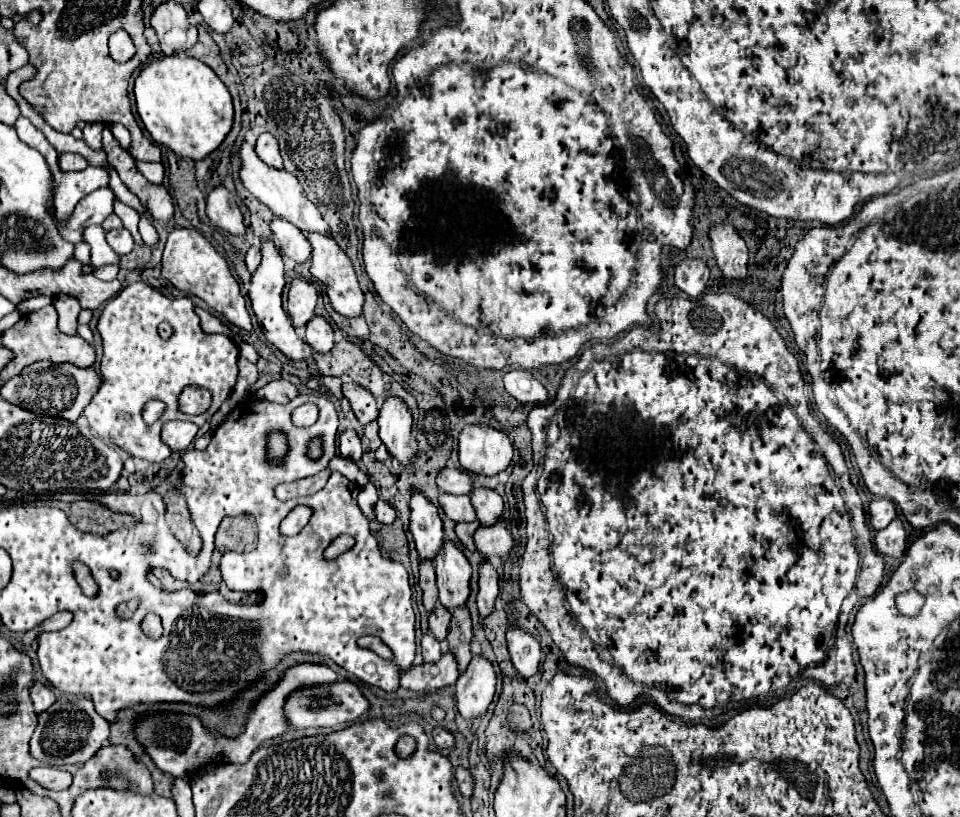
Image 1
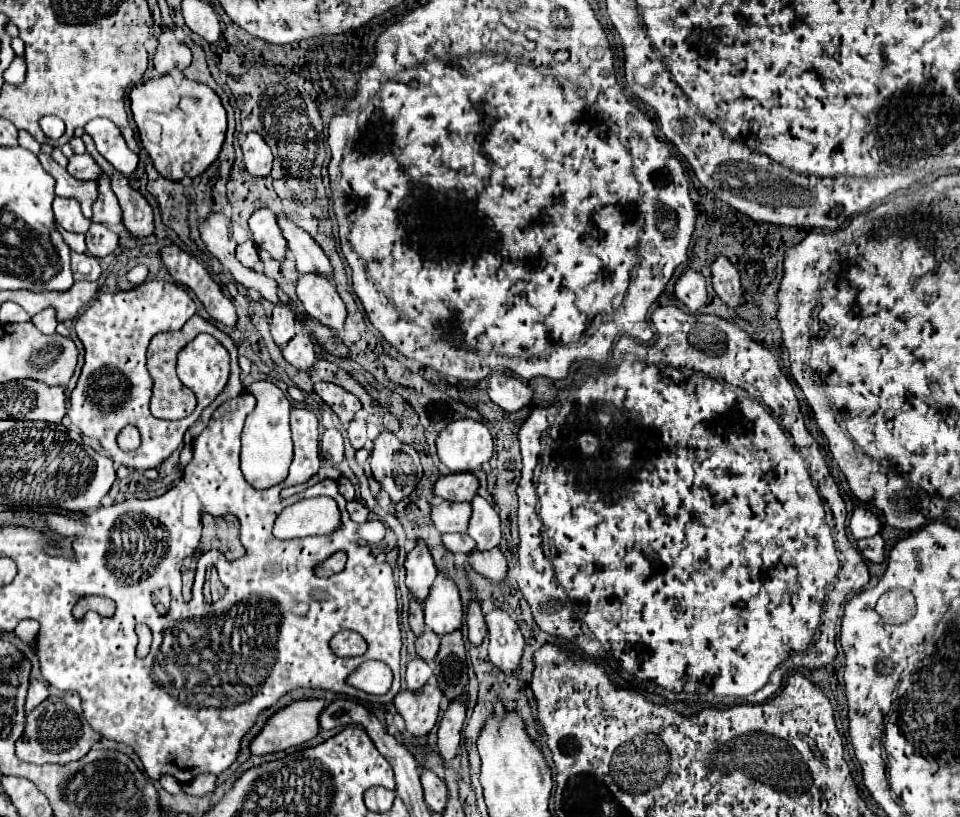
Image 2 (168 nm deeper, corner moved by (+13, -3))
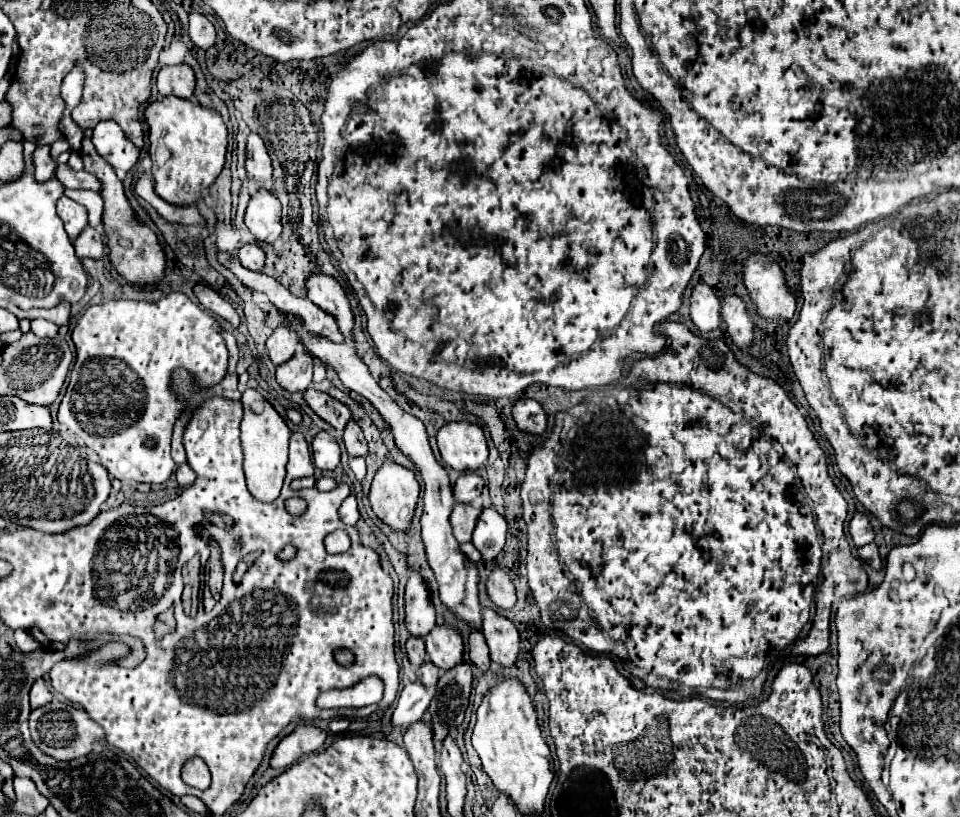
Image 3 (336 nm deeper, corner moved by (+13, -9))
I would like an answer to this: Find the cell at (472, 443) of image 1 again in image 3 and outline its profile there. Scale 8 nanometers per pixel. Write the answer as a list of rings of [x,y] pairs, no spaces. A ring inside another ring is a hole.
[[[468,421],[446,423],[438,431],[436,439],[442,461],[456,471],[462,473],[476,471],[488,459],[486,437],[482,427],[476,423],[468,423]],[[462,467],[472,467],[472,469],[462,469]]]

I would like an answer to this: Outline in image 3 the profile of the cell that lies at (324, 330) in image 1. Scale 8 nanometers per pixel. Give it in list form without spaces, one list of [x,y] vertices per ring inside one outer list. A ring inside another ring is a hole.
[[[306,351],[294,353],[290,361],[276,367],[276,379],[280,387],[288,391],[306,391],[312,385],[312,355]]]

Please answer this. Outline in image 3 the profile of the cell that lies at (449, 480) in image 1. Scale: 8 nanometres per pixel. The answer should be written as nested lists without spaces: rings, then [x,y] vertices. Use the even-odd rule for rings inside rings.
[[[476,473],[460,475],[452,487],[454,497],[460,503],[472,503],[478,495],[482,495],[482,489],[484,489],[484,479],[478,477]]]

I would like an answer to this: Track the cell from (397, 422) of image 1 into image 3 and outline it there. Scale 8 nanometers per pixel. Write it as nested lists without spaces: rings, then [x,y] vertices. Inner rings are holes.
[[[388,459],[372,479],[370,505],[394,531],[406,531],[414,515],[418,493],[420,483],[414,471]]]

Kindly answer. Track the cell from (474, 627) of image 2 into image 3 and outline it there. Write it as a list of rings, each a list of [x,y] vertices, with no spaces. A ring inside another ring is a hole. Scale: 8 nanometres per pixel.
[[[470,629],[468,643],[470,643],[468,655],[470,655],[472,663],[476,663],[476,667],[480,671],[486,671],[490,667],[490,653],[488,653],[488,645],[482,637],[482,631],[480,629]]]

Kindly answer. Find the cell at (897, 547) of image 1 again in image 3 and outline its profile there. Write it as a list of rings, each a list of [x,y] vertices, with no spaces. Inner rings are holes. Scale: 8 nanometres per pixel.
[[[868,543],[864,547],[858,549],[858,557],[862,561],[866,561],[872,569],[880,569],[882,567],[882,559],[880,559],[880,553],[878,553],[878,545],[876,543]]]

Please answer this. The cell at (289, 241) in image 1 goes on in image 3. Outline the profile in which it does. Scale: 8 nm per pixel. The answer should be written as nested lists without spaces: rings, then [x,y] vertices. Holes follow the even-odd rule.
[[[266,189],[252,195],[246,209],[246,227],[256,241],[274,243],[282,233],[280,201]]]

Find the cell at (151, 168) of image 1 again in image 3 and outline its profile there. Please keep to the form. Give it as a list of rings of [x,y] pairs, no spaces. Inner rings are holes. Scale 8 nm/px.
[[[100,121],[94,127],[92,143],[94,143],[98,155],[104,161],[108,161],[114,171],[128,173],[138,161],[138,153],[140,153],[138,147],[134,147],[126,139],[122,129],[112,121]]]

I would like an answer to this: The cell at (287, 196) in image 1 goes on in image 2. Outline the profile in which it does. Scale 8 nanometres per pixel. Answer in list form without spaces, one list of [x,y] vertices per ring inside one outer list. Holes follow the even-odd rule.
[[[278,213],[278,225],[288,241],[290,251],[296,257],[298,273],[316,273],[326,275],[326,279],[332,279],[332,265],[314,239],[304,229],[296,227],[284,213]]]

